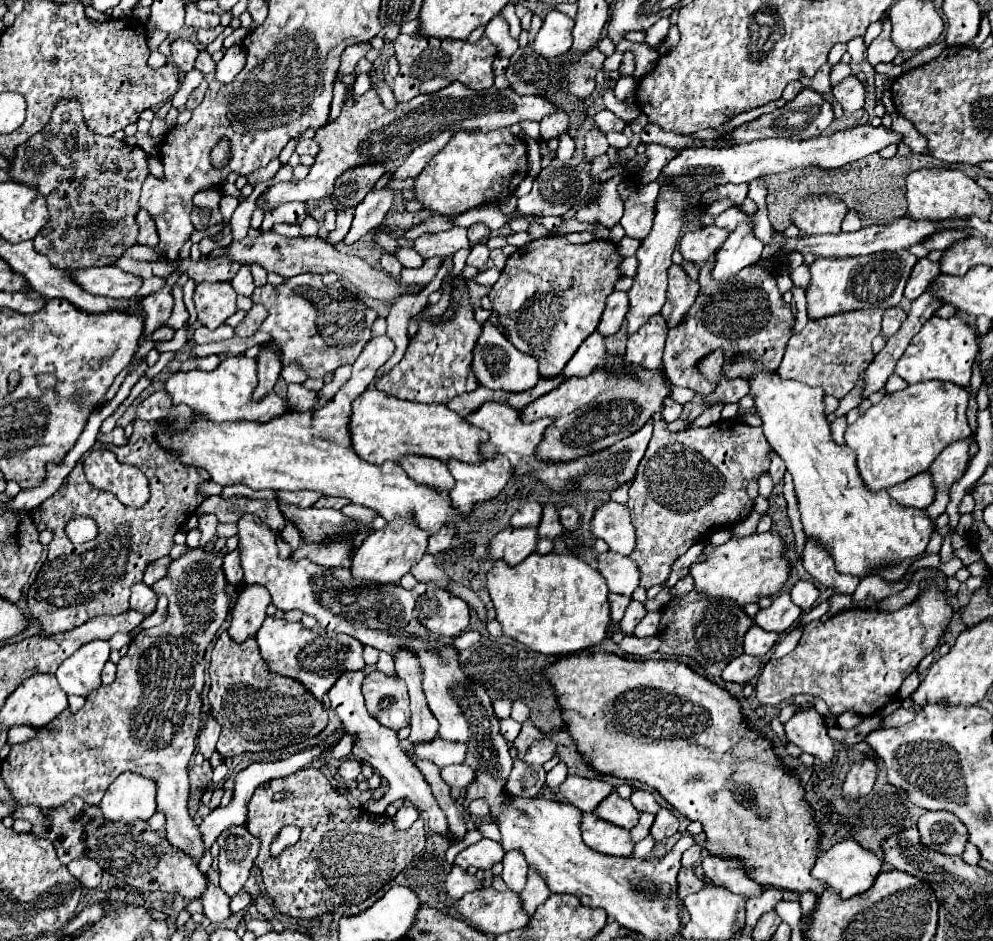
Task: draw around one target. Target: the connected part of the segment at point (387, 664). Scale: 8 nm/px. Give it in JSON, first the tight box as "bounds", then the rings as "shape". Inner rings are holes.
{"bounds":[376,652,397,676],"shape":[[[379,652],[379,658],[376,664],[376,668],[388,676],[397,675],[393,658],[386,652]]]}

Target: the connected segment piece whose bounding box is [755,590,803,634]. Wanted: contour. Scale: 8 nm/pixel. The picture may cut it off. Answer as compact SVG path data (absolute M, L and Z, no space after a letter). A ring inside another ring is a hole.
M781 590L779 596L773 598L773 604L765 610L759 610L755 614L755 624L761 626L763 630L773 630L773 632L785 632L789 630L799 618L803 610L793 604L791 596L787 590Z

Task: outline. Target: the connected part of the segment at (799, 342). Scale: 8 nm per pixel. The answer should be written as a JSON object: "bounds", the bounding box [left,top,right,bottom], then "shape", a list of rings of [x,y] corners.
{"bounds":[777,308,883,400],"shape":[[[875,308],[809,320],[801,334],[791,336],[777,374],[781,378],[799,380],[809,386],[821,386],[825,394],[841,400],[855,386],[855,380],[865,370],[859,366],[869,366],[869,362],[873,362],[871,340],[881,332],[881,316],[883,310]]]}

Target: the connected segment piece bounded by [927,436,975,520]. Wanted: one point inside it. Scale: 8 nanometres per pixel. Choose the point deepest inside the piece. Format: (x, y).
(949, 467)

